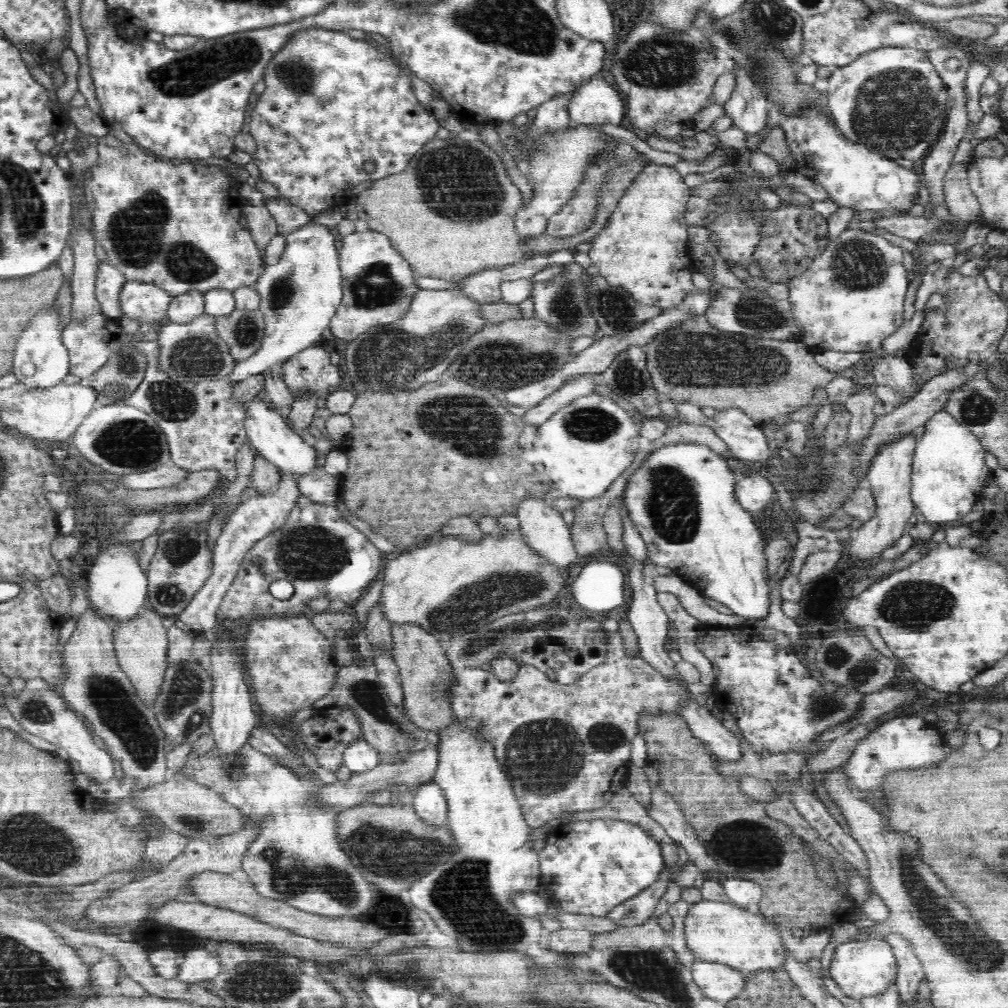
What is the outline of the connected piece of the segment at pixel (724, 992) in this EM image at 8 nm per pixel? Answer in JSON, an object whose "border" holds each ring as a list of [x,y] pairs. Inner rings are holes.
{"border":[[[694,961],[690,970],[702,993],[724,1004],[741,995],[746,984],[745,974],[724,964]]]}

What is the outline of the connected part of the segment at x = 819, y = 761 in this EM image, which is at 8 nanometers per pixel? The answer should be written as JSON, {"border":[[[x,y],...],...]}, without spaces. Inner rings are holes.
{"border":[[[875,720],[866,722],[866,724],[853,727],[845,736],[834,738],[825,751],[809,758],[805,768],[812,773],[834,769],[843,771],[846,761],[854,754],[857,744],[864,740],[870,732],[874,732],[878,725]]]}

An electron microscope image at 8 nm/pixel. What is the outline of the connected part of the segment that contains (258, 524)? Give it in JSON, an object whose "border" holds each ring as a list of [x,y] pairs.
{"border":[[[282,472],[281,482],[275,490],[266,495],[252,496],[236,507],[234,513],[226,521],[222,534],[215,542],[215,549],[213,550],[214,568],[210,578],[194,594],[186,609],[170,620],[173,624],[180,627],[186,634],[190,633],[194,639],[198,635],[205,635],[206,632],[216,628],[216,620],[220,617],[219,607],[232,585],[242,559],[256,542],[267,538],[276,529],[286,525],[286,520],[292,512],[294,503],[302,496],[298,491],[298,479],[300,479],[298,473]]]}

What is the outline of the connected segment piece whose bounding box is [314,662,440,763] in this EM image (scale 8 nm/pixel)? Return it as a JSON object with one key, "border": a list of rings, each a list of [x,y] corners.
{"border":[[[370,662],[370,666],[340,666],[338,665],[338,674],[336,674],[336,684],[333,686],[330,694],[328,696],[324,696],[324,698],[320,698],[314,704],[315,708],[322,709],[324,707],[333,707],[336,705],[338,708],[348,708],[352,709],[357,716],[357,720],[360,721],[360,726],[362,729],[361,739],[364,741],[368,741],[380,754],[382,757],[382,763],[396,763],[396,759],[394,756],[400,752],[400,750],[405,750],[405,752],[418,752],[418,750],[424,750],[424,748],[435,748],[437,747],[438,741],[440,737],[438,737],[437,732],[428,732],[423,728],[420,728],[417,724],[414,724],[406,715],[402,715],[402,711],[390,701],[390,697],[388,696],[388,692],[384,688],[383,683],[379,679],[376,670],[374,670],[374,666],[372,666],[372,662]]]}

